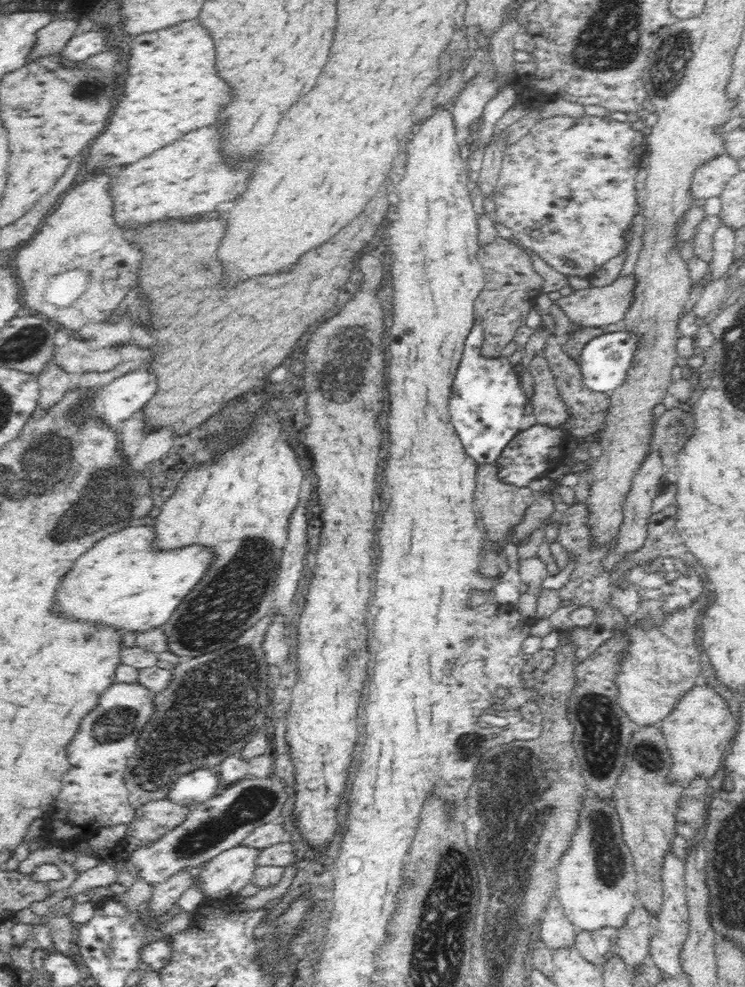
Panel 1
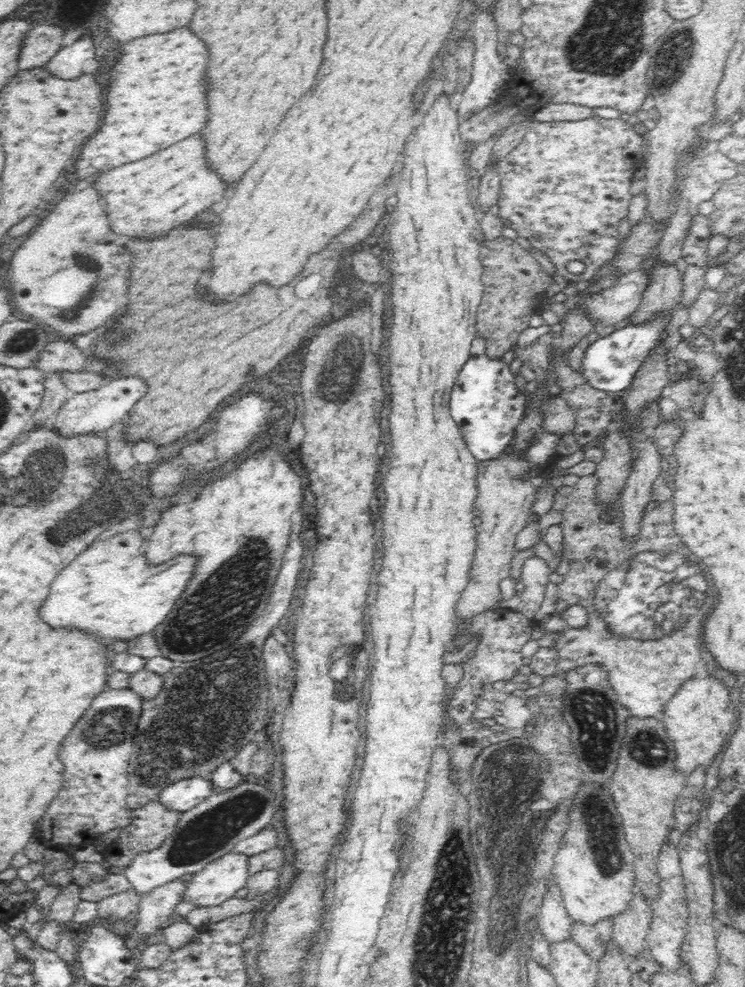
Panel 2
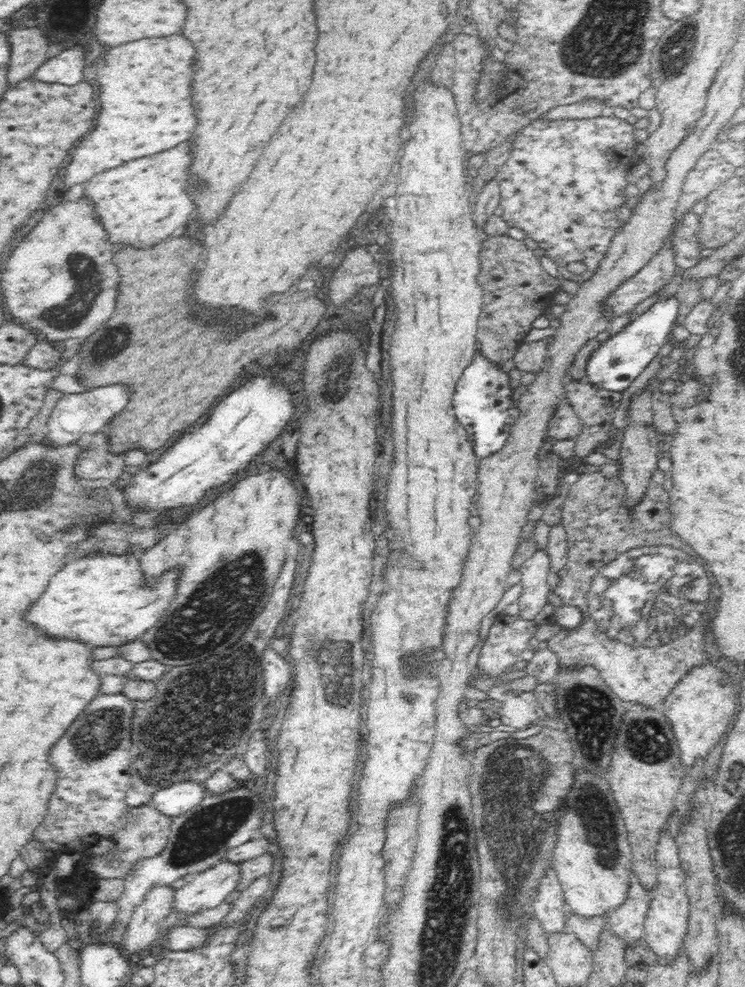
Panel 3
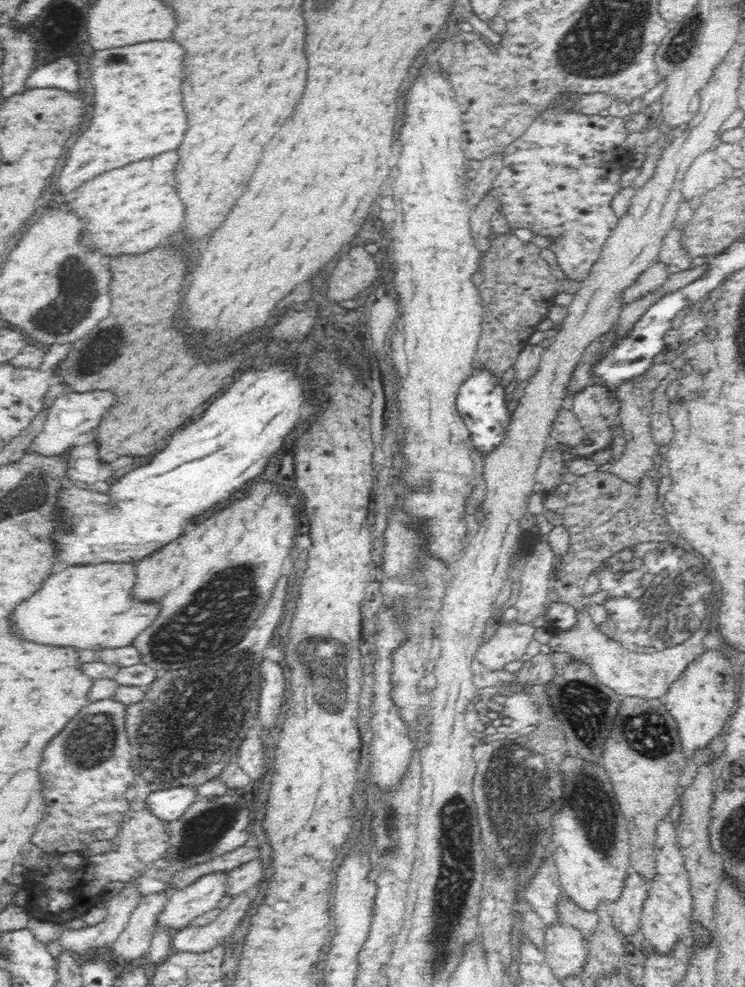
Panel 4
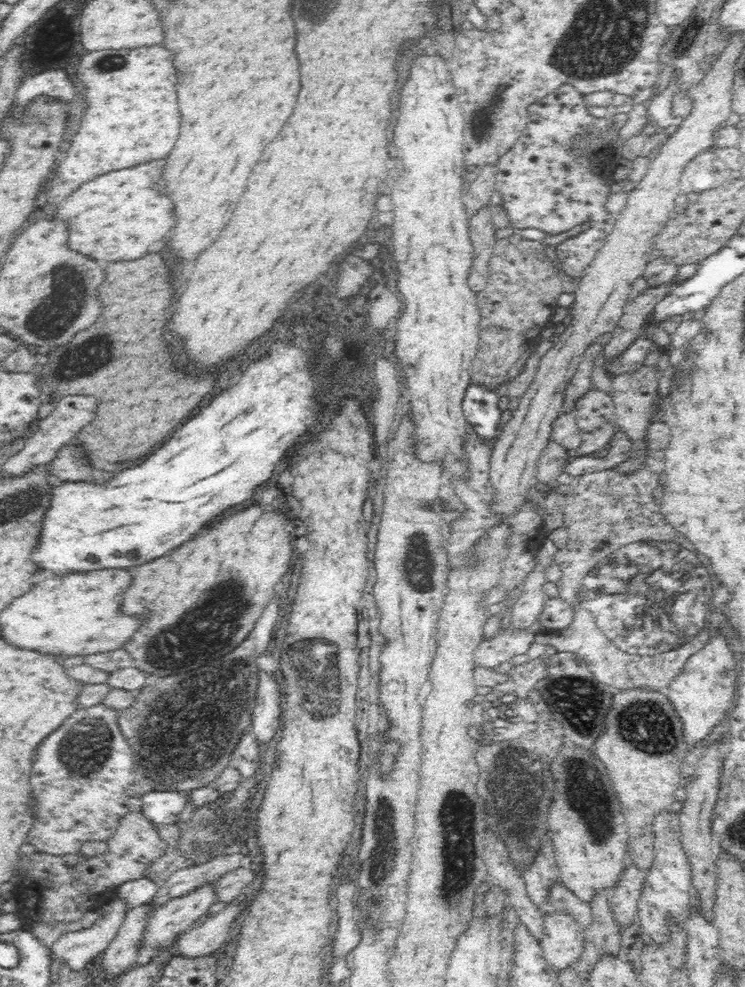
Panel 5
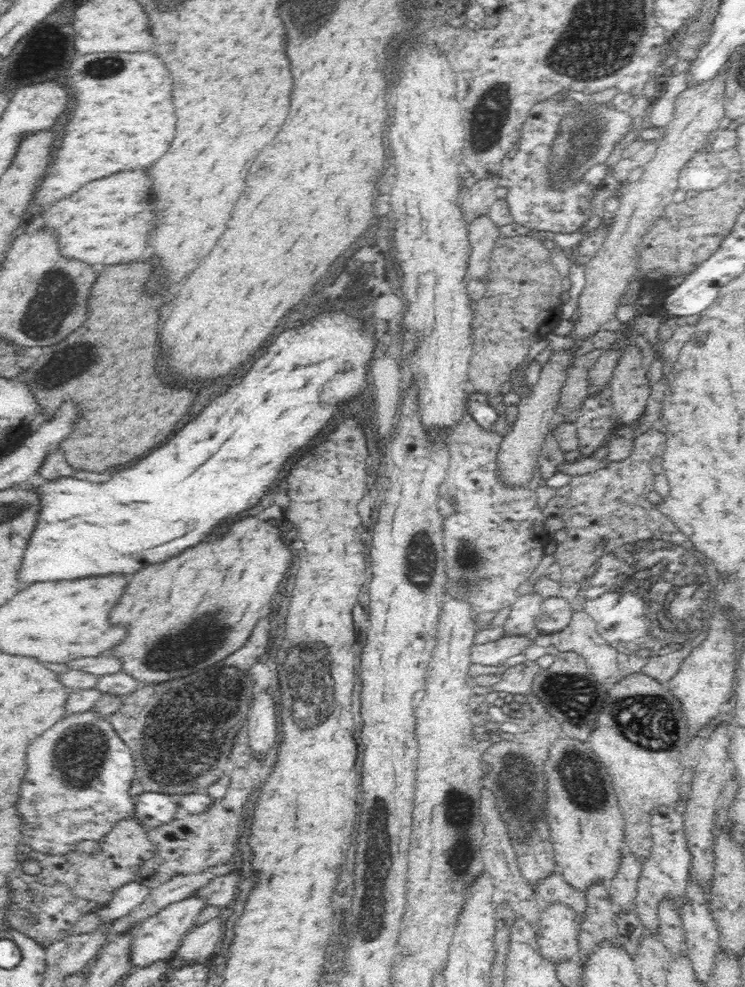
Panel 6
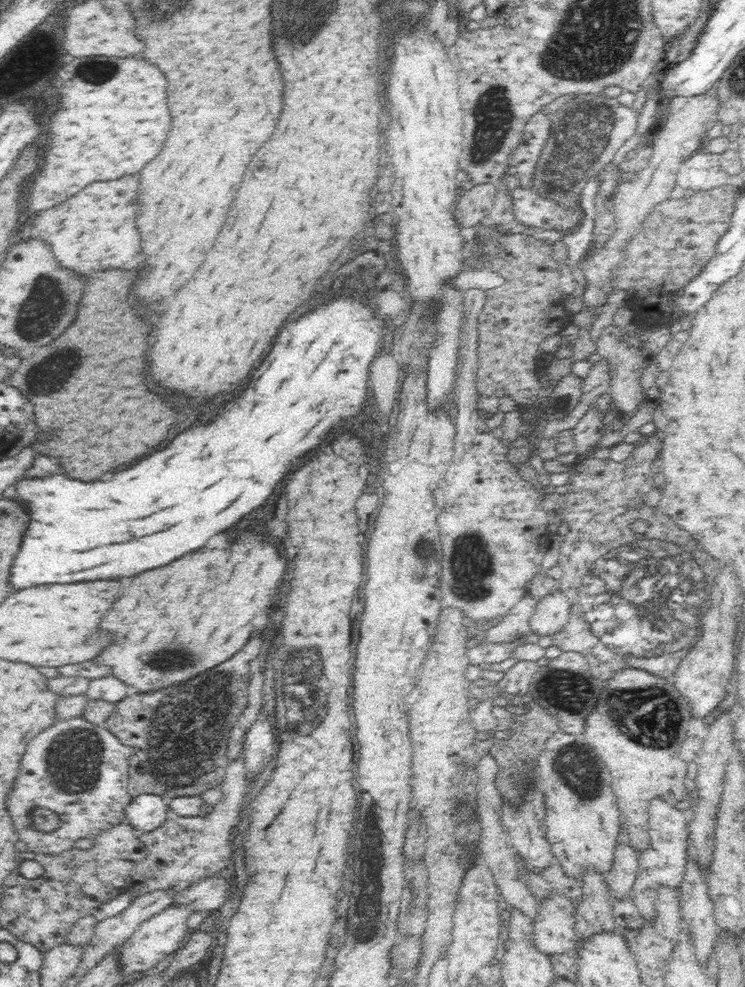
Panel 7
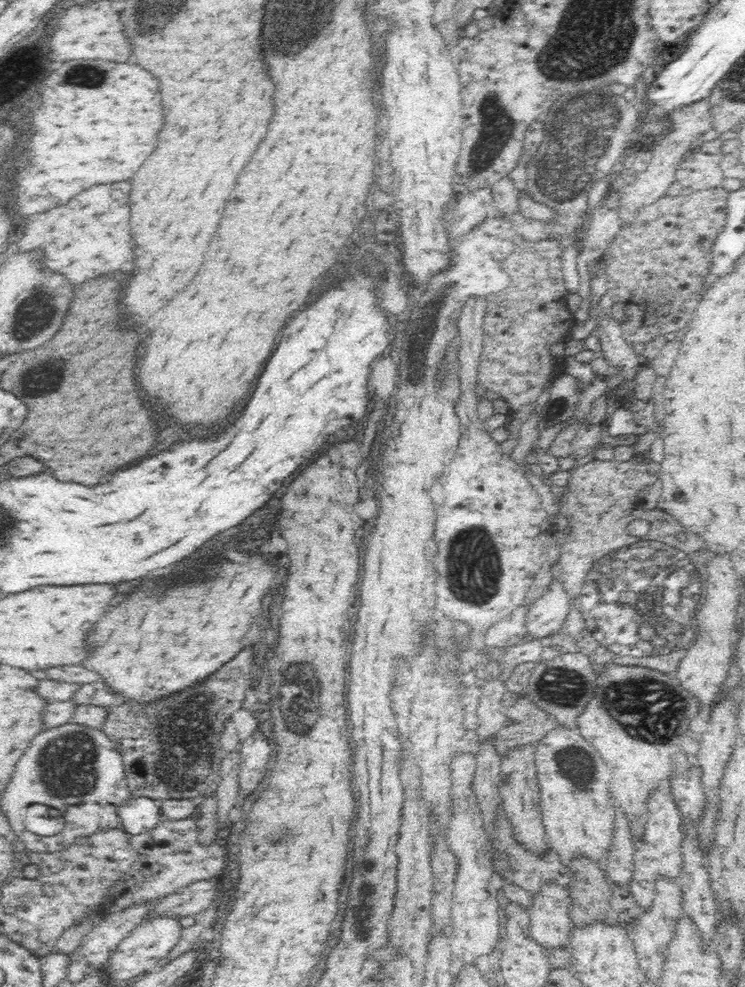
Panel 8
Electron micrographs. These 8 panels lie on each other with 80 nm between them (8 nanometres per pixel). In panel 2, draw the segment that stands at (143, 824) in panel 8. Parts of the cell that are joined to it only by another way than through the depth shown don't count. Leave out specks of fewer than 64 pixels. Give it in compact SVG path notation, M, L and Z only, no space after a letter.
M194 776L194 778L180 780L180 782L164 788L157 800L167 808L183 813L206 800L213 794L212 790L214 788L209 778Z

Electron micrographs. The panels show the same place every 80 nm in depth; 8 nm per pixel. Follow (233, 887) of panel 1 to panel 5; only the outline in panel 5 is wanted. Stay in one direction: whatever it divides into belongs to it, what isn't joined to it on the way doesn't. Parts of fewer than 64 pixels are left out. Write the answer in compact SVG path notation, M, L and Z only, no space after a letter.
M208 882L204 886L197 888L194 892L188 892L184 896L172 898L162 906L157 907L148 917L145 929L144 938L142 938L142 948L138 952L137 966L145 966L151 963L152 958L159 954L160 948L173 951L173 947L180 933L188 931L192 926L196 925L196 920L202 914L209 912L210 906L216 902L217 898L213 883Z

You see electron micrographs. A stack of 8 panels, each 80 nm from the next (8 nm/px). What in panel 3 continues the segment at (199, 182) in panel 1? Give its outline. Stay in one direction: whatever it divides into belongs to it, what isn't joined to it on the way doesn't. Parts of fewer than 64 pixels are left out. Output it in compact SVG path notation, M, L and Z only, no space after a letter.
M184 142L168 152L102 172L84 184L84 198L94 202L94 212L112 244L148 248L188 222L194 212L192 200L188 200L188 162L188 142Z

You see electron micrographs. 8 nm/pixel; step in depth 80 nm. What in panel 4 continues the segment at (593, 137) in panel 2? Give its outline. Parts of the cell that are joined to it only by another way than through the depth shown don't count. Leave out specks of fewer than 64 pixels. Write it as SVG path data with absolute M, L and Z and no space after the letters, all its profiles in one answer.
M564 93L557 105L544 109L530 122L529 127L505 149L503 165L496 180L493 180L492 189L510 228L529 228L534 235L552 238L549 248L554 252L562 272L568 279L581 281L600 258L606 239L618 224L619 218L614 215L610 202L620 190L623 172L618 164L618 158L622 156L614 154L614 146L622 146L629 133L622 118L575 112L572 106L578 100L578 95Z

